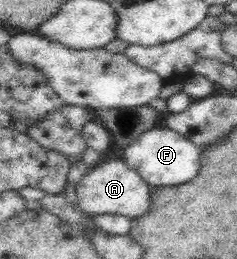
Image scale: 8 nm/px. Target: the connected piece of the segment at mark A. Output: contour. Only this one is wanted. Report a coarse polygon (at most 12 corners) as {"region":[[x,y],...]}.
{"region":[[123,160],[91,166],[74,186],[88,215],[137,218],[151,188]]}

